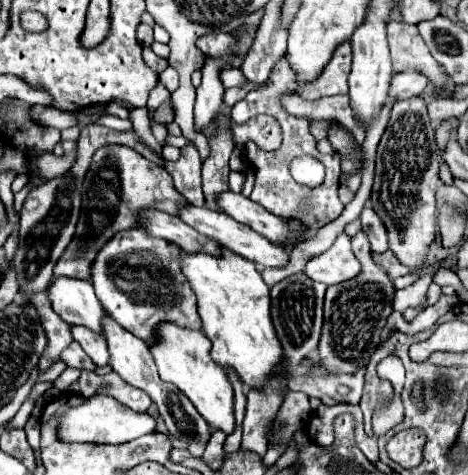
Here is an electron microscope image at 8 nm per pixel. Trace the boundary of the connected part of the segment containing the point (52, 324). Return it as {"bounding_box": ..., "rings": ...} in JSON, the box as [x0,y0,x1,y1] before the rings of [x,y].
{"bounding_box":[33,292,73,370],"rings":[[[41,292],[33,298],[33,306],[37,308],[37,314],[41,318],[41,326],[45,328],[47,346],[43,350],[43,358],[39,362],[41,370],[49,370],[53,362],[59,358],[59,354],[73,342],[73,336],[69,334],[69,324],[63,322],[51,308],[47,294]]]}

